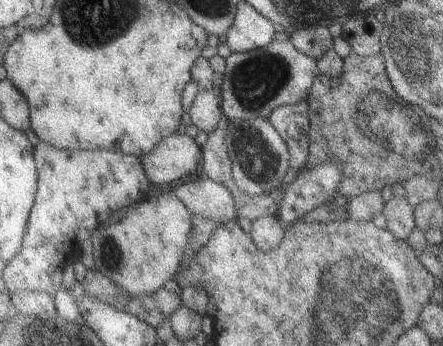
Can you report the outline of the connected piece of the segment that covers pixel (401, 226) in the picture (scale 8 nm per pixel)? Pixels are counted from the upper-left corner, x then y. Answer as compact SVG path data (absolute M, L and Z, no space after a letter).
M391 196L384 202L380 214L383 215L386 222L385 231L393 233L399 241L405 242L410 231L414 228L413 217L415 216L407 200L403 197L396 199Z

